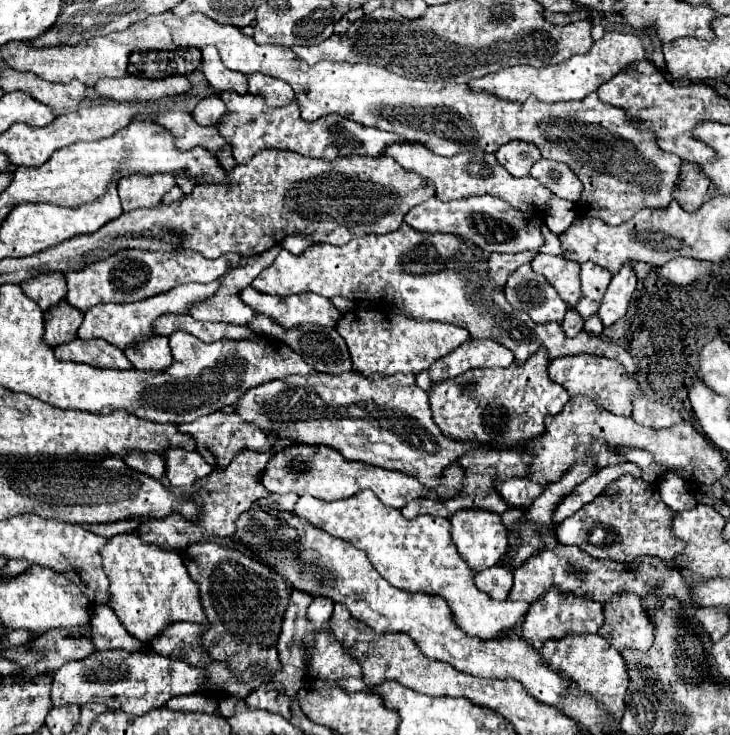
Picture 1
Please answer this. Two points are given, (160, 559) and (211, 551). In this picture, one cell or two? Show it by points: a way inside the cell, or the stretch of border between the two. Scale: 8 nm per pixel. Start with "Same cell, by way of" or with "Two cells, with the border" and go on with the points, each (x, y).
Two cells, with the border (180, 551), (180, 557), (183, 564), (185, 564), (185, 568), (188, 570), (189, 576), (199, 587), (199, 598), (208, 622), (207, 625), (204, 625)

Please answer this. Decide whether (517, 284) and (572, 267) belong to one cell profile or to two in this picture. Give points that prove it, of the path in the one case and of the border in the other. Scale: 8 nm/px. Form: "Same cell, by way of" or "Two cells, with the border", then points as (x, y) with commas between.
Two cells, with the border (530, 263), (531, 268), (537, 274), (543, 275), (547, 282), (555, 288), (557, 294), (568, 304), (568, 307)

